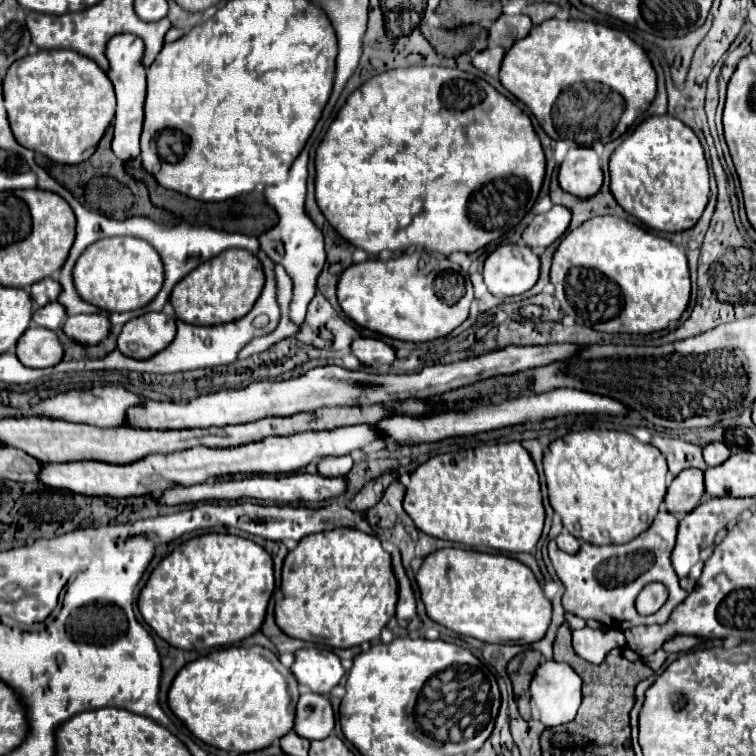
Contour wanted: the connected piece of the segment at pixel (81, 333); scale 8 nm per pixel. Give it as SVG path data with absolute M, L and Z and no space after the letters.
M106 314L68 316L62 332L78 344L100 344L110 334L110 322Z

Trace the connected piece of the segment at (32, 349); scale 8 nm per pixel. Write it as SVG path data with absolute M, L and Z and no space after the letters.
M28 328L16 344L18 360L28 368L50 368L62 360L62 344L58 334L48 328Z

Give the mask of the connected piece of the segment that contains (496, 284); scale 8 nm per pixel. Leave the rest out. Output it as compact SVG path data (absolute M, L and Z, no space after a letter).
M504 244L484 262L484 282L494 296L518 296L530 290L540 274L540 260L524 244Z

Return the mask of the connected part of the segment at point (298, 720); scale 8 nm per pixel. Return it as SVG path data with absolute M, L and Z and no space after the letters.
M300 694L294 714L294 732L306 740L326 738L334 728L332 704L322 694Z

